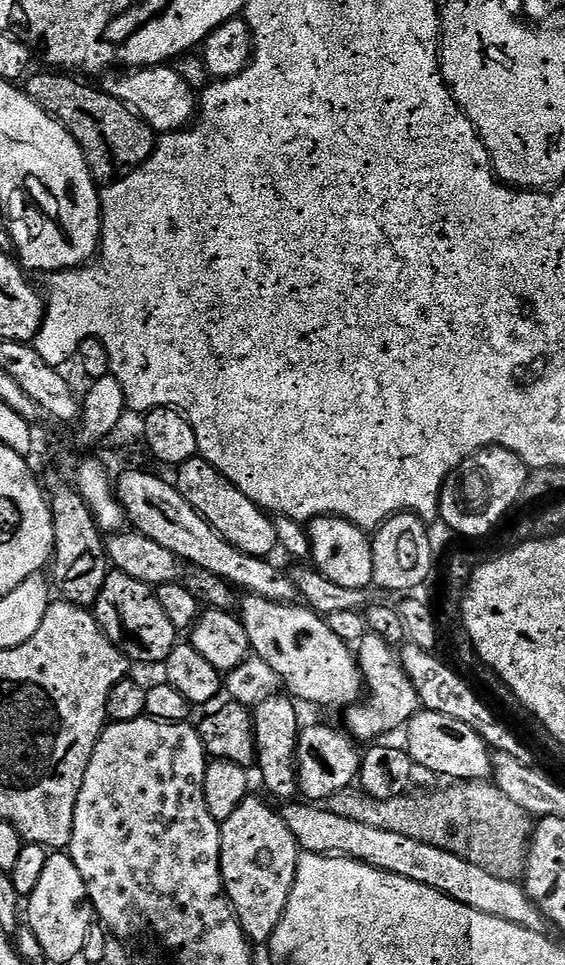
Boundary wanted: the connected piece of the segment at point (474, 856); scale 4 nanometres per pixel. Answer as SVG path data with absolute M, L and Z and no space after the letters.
M488 780L455 781L446 788L436 790L418 790L405 793L395 793L386 799L375 798L362 791L359 787L351 786L339 791L325 801L324 807L328 812L338 814L339 817L349 818L360 822L364 826L371 826L378 830L390 830L391 833L415 838L420 842L427 842L438 849L456 854L471 865L479 866L482 870L496 875L503 875L506 869L523 861L526 854L526 843L531 833L532 825L528 814L516 802L512 802L504 792Z

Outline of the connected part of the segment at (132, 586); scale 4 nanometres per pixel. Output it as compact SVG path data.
M112 570L109 573L96 596L94 615L97 624L129 661L159 665L178 643L177 627L167 617L157 593L149 585L130 578L125 572Z

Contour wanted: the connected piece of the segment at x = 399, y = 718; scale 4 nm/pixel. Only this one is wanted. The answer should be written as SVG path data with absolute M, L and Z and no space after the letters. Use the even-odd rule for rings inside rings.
M367 633L357 647L357 665L365 685L373 696L369 706L349 705L346 709L346 726L350 730L384 730L392 732L405 727L408 719L421 709L420 698L405 669L396 664L390 651L391 647L383 638ZM350 729L350 730L349 730Z

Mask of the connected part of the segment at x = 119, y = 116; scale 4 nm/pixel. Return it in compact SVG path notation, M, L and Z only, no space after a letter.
M44 70L37 76L27 77L28 97L46 114L50 114L78 142L93 177L100 182L108 182L129 170L135 170L148 161L157 137L152 127L140 119L128 105L99 87L79 84L72 74L61 74L56 70Z

